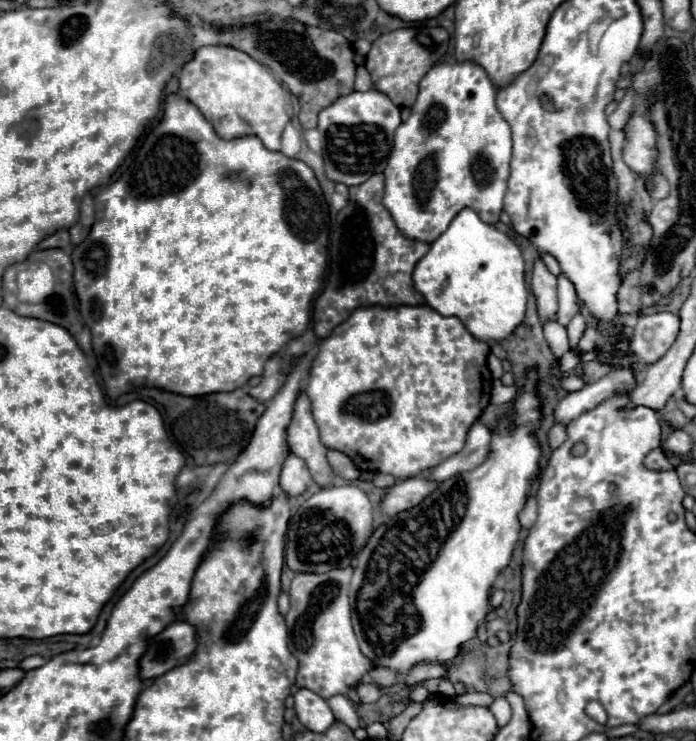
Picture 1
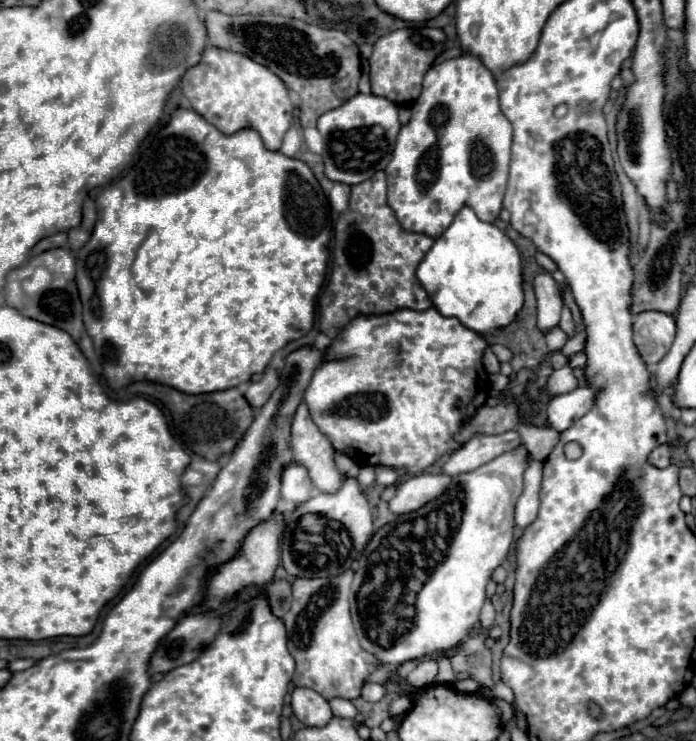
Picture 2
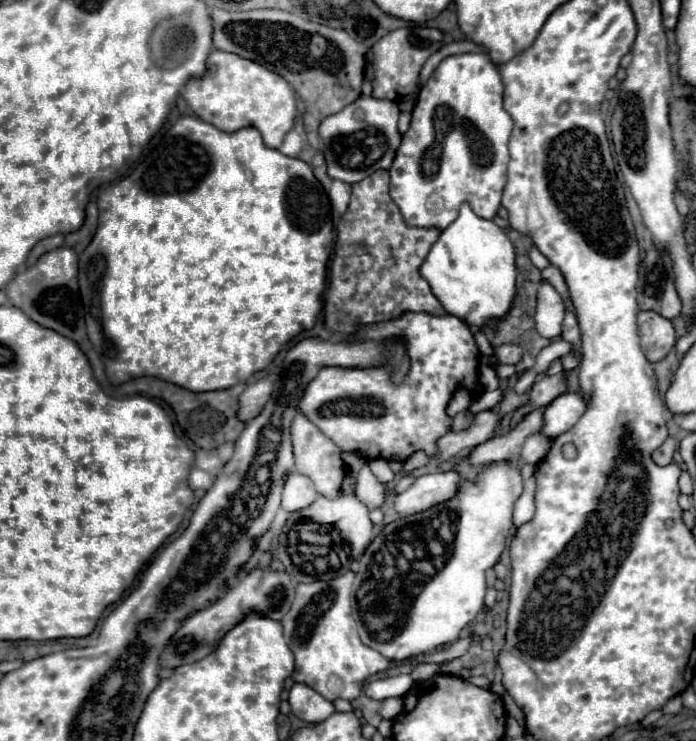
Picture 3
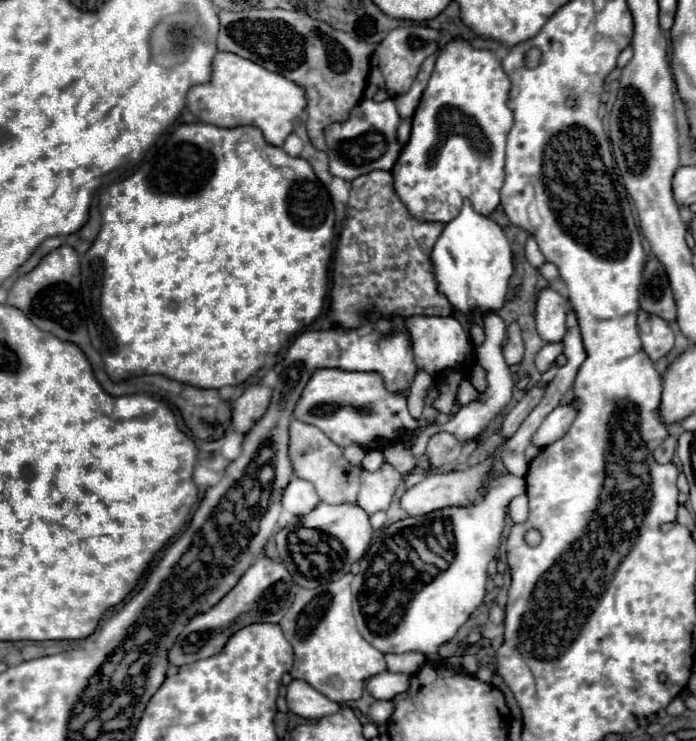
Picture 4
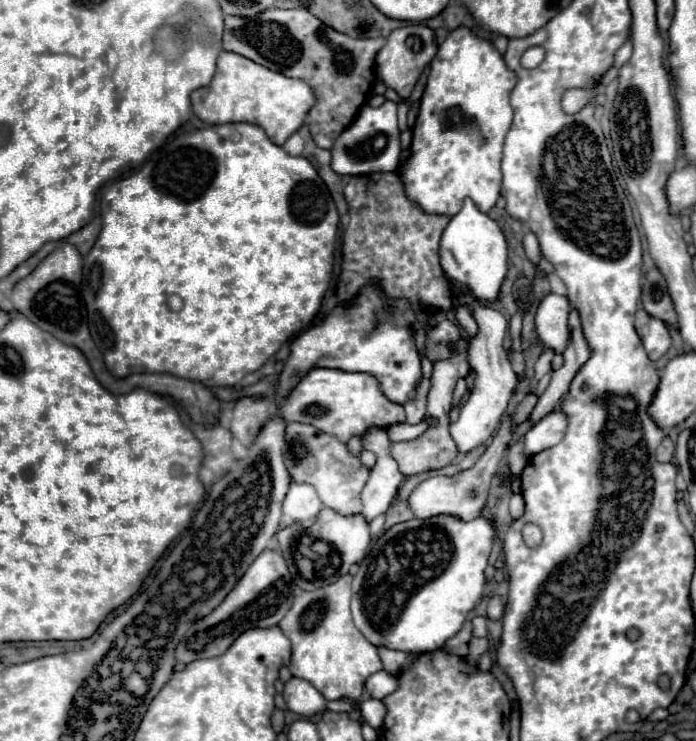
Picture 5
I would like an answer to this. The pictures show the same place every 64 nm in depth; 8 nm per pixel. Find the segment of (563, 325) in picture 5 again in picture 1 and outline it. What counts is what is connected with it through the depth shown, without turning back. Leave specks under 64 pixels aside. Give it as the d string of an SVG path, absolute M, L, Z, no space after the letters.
M536 258L534 268L532 268L532 280L530 280L532 292L538 302L538 316L542 322L554 320L556 310L558 310L558 300L556 300L556 276L548 272L546 264L542 258Z

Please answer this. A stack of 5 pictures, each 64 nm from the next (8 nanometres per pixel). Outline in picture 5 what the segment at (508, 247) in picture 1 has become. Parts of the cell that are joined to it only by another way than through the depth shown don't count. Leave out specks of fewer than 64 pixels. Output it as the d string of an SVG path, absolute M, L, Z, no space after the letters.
M464 200L462 210L450 218L440 240L438 256L444 278L448 280L454 298L460 296L460 292L456 292L452 280L464 284L472 292L472 296L476 296L476 300L480 302L490 304L498 300L502 282L508 274L508 244L500 226L488 214L480 212L472 200Z

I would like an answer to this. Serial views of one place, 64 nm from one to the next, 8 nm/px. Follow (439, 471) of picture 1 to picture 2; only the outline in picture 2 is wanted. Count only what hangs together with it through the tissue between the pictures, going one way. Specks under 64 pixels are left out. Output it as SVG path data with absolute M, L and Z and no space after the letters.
M504 432L498 436L474 434L460 450L456 450L446 460L446 464L442 466L442 474L458 476L462 472L476 470L478 466L494 460L496 456L504 454L506 450L512 450L518 444L520 444L518 432Z

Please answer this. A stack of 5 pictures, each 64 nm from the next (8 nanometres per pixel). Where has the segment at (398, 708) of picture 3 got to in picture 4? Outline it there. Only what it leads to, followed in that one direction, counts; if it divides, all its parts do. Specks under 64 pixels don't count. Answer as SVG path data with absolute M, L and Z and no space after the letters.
M382 700L382 702L374 702L370 706L370 716L374 718L374 724L382 724L388 720L388 716L392 716L392 700Z

